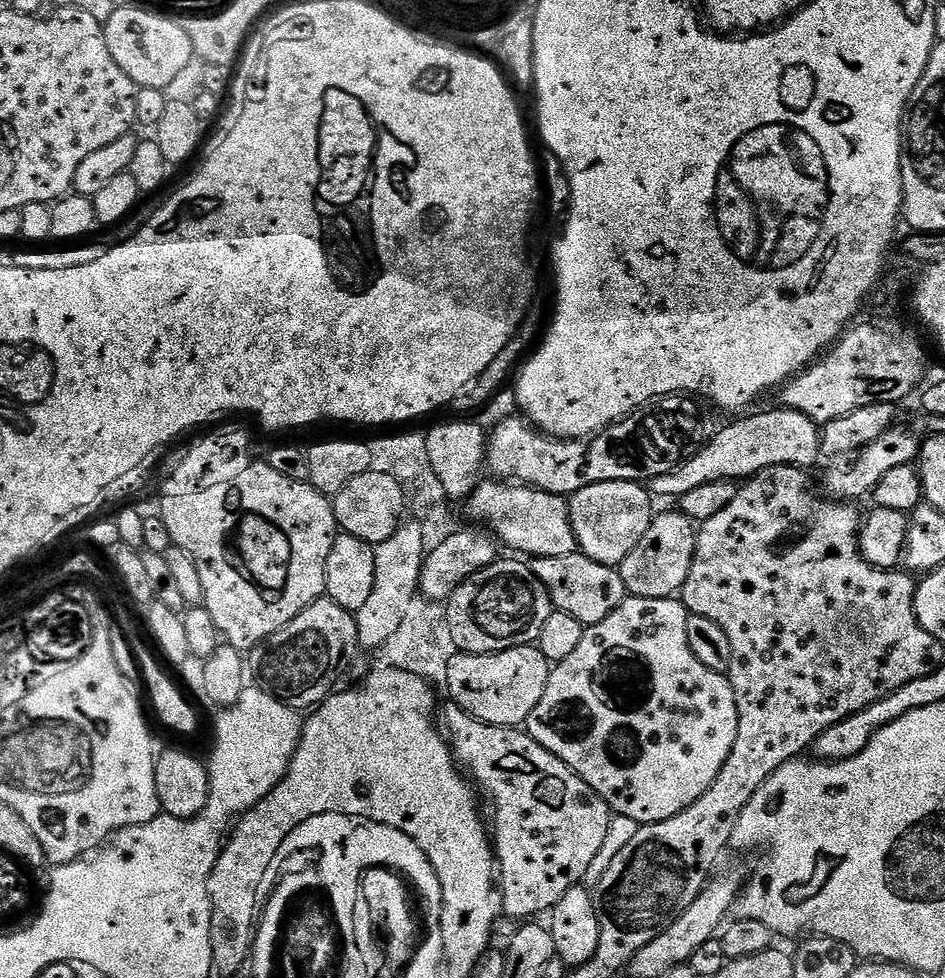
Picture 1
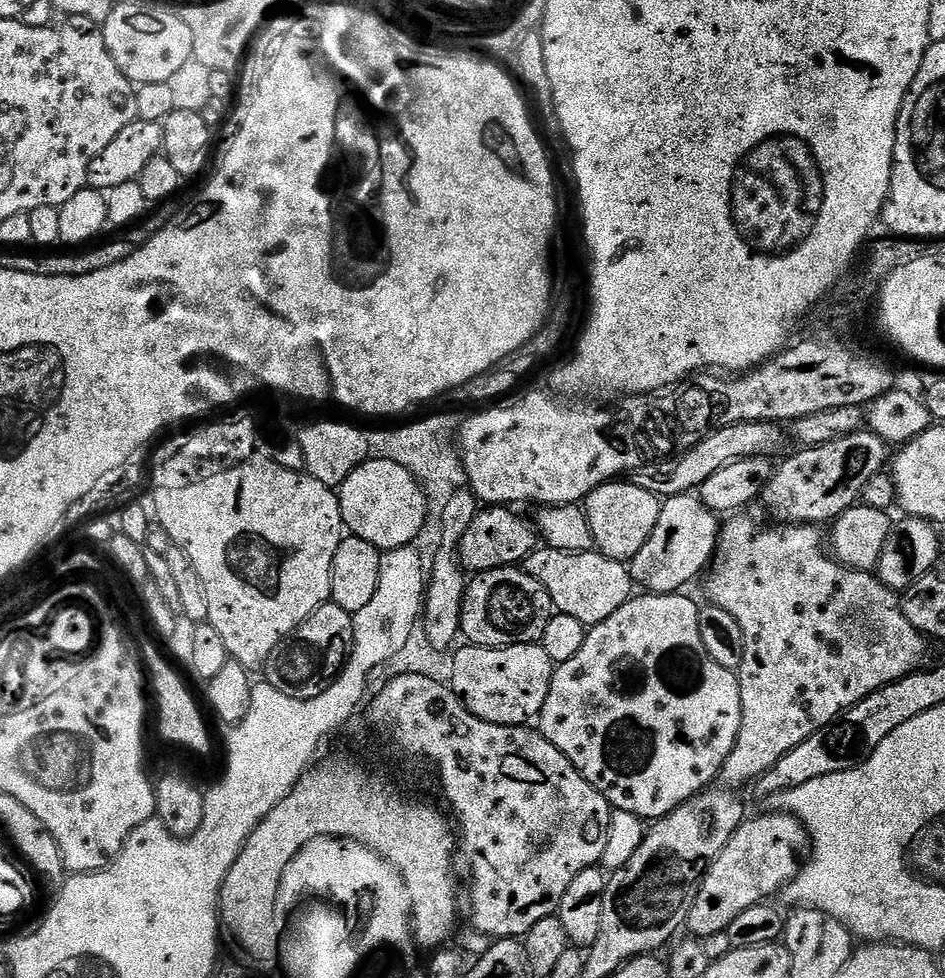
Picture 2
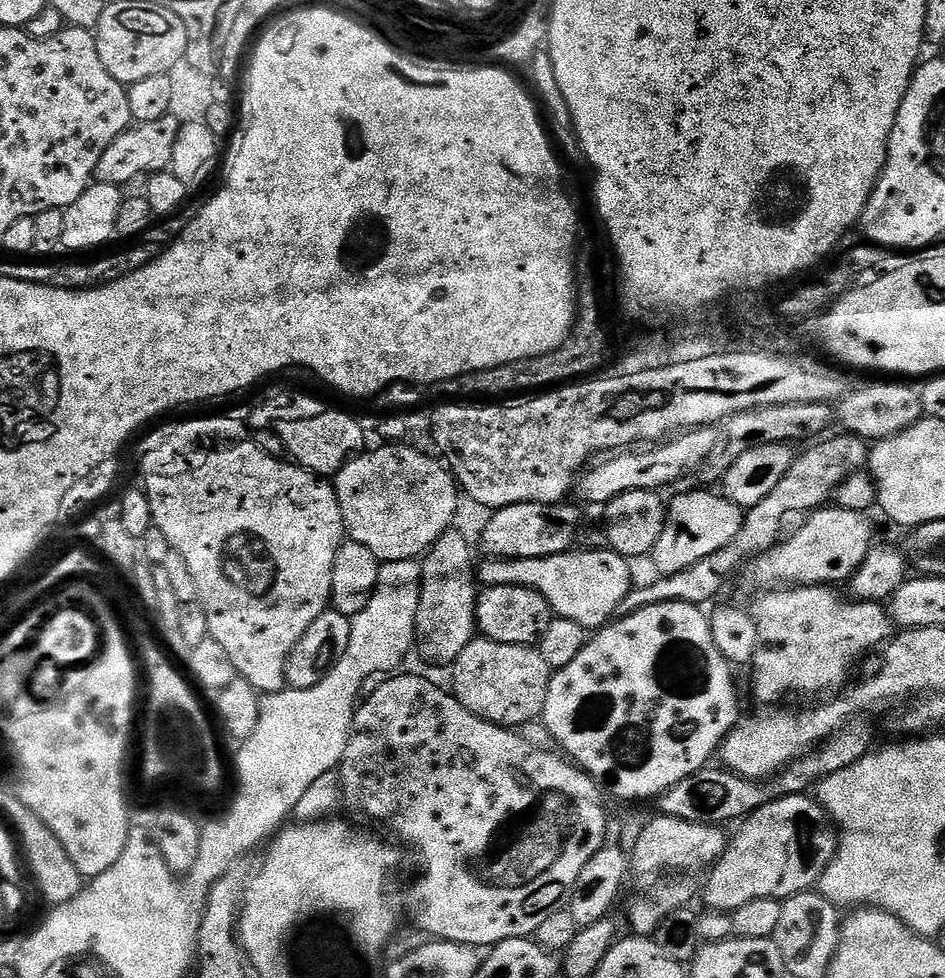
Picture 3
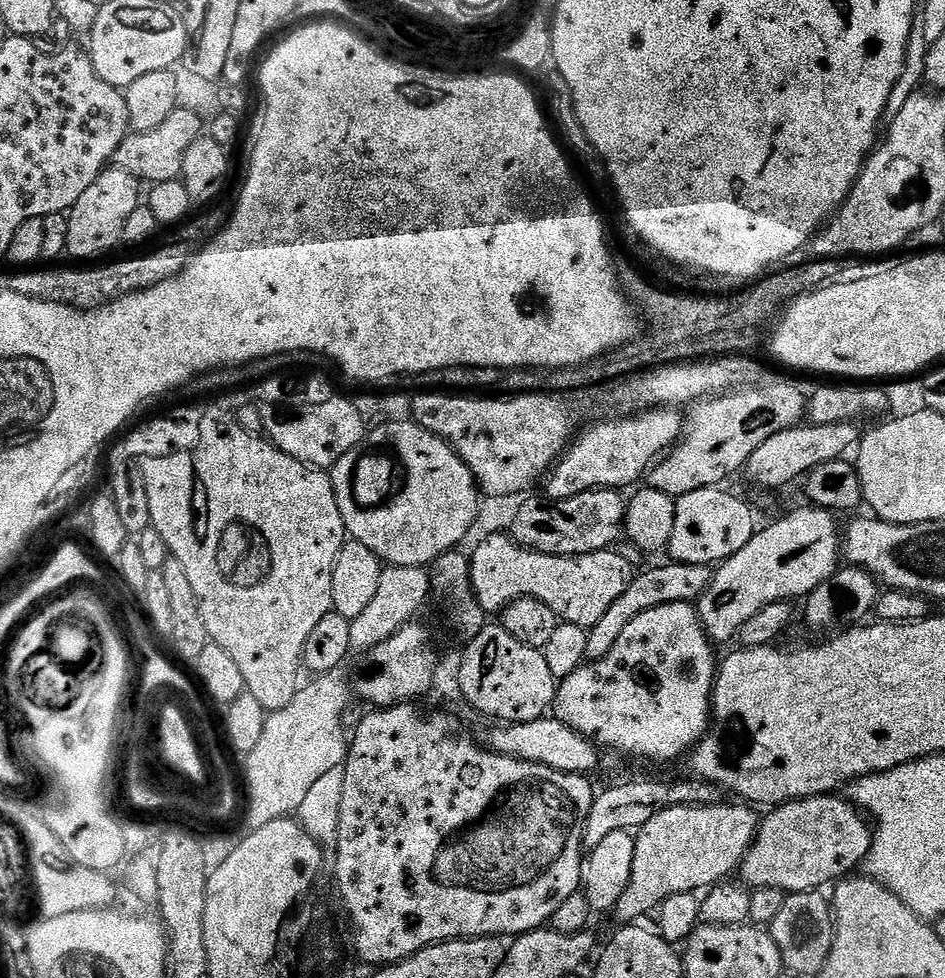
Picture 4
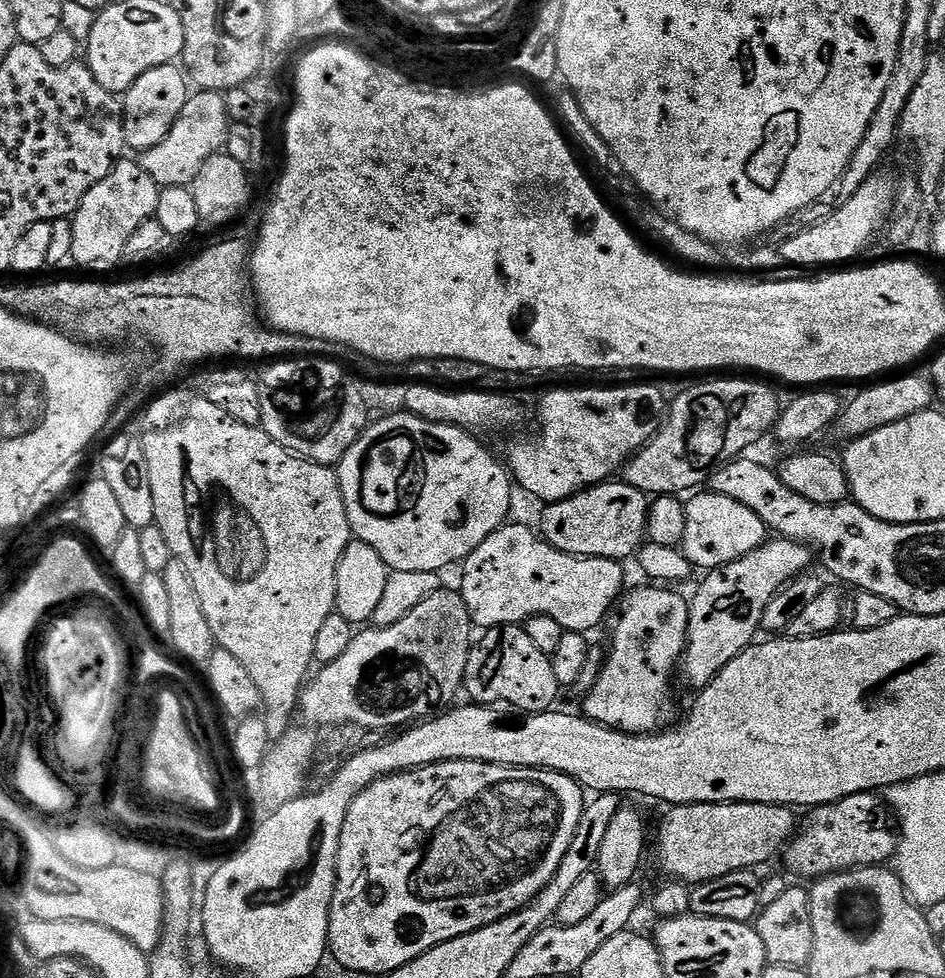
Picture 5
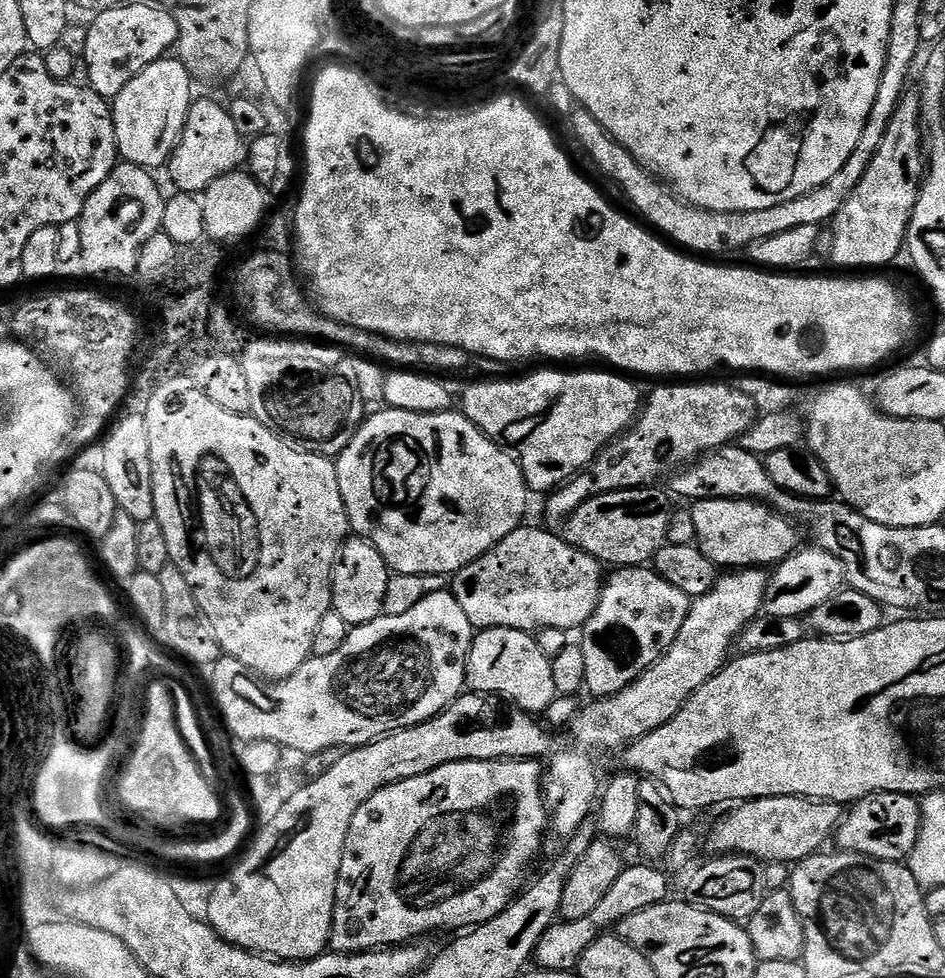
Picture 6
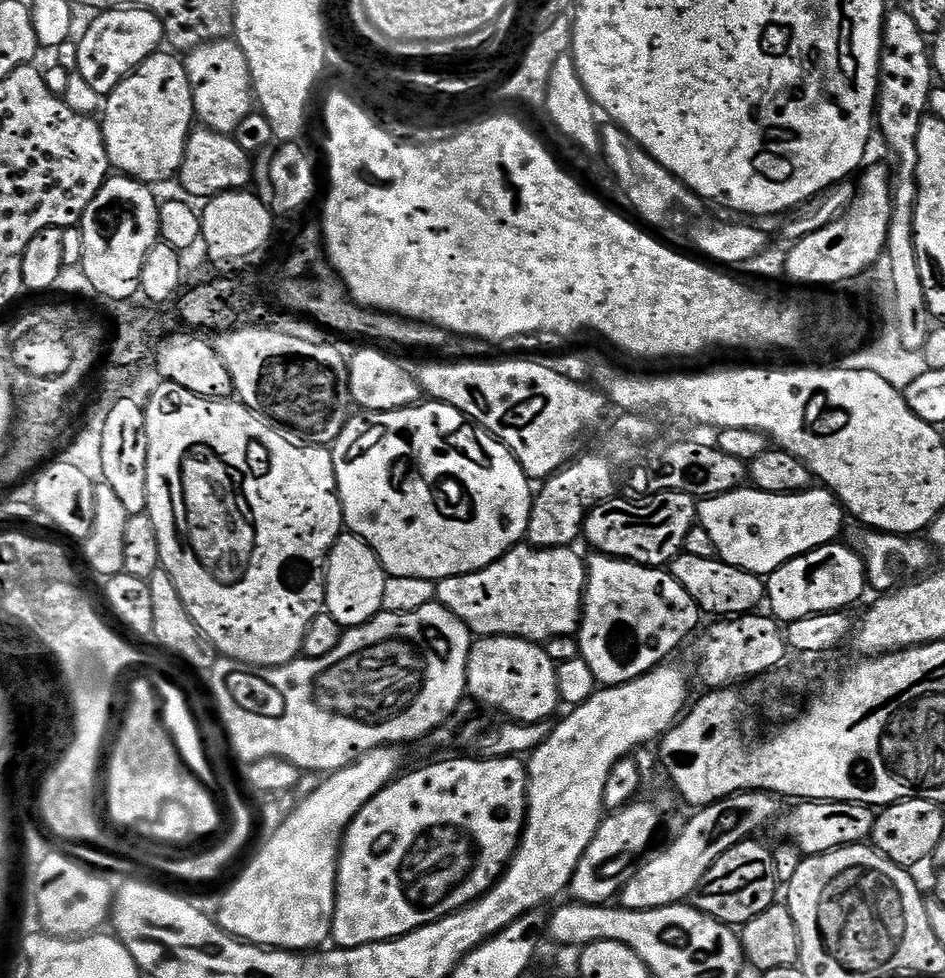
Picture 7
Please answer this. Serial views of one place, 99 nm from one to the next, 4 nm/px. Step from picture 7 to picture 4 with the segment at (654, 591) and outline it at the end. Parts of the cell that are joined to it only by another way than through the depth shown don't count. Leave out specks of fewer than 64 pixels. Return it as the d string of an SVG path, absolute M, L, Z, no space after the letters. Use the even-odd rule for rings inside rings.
M671 604L670 606L658 606L654 610L646 610L618 634L618 642L614 642L614 648L606 654L606 658L585 662L570 678L559 681L556 689L556 703L554 705L555 719L562 721L570 730L582 734L587 740L597 746L605 744L632 760L649 760L652 764L668 764L676 760L680 755L691 753L692 749L700 743L703 736L708 734L710 721L712 720L712 688L716 685L716 674L718 671L718 656L712 653L713 641L709 640L704 627L700 625L700 613L690 604Z

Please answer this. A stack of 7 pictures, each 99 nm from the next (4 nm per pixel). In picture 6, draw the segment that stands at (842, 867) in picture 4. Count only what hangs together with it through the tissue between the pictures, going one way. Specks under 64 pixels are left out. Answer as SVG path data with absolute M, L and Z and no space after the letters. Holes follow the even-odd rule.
M875 792L847 809L836 829L835 843L845 852L872 856L875 860L907 861L920 837L921 801L901 792Z

